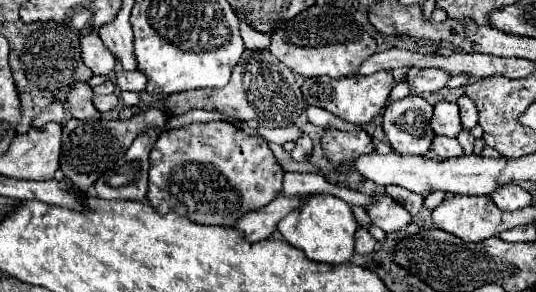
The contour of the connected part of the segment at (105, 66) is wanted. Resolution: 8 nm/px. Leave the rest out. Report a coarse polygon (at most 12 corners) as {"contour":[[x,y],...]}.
{"contour":[[96,34],[80,36],[84,64],[110,74],[116,58]]}

